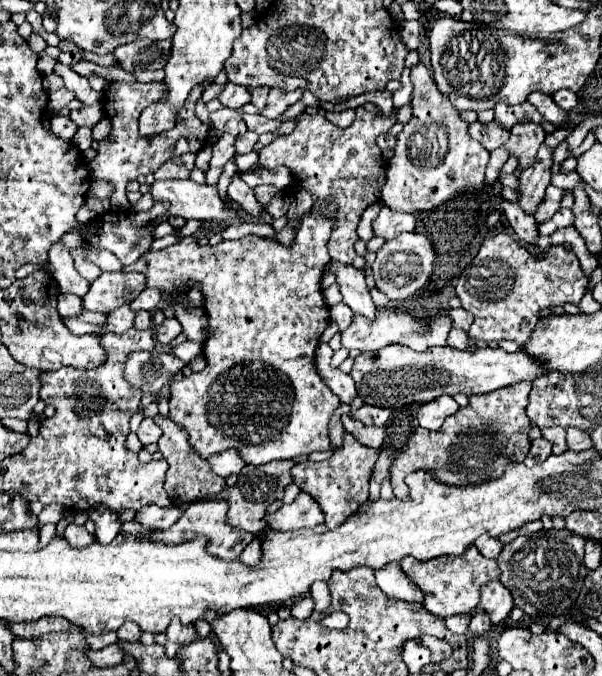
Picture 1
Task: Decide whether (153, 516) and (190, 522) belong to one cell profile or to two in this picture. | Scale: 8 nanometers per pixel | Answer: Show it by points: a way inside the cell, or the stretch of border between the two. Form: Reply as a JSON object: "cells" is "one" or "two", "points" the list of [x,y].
{"cells":"two","points":[[152,531],[154,529],[169,530],[175,522],[181,519],[184,509]]}

